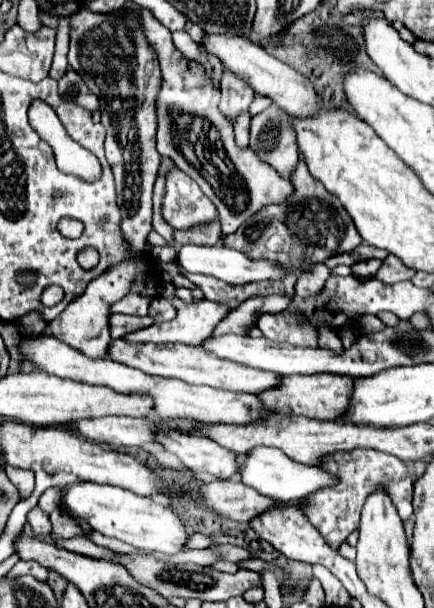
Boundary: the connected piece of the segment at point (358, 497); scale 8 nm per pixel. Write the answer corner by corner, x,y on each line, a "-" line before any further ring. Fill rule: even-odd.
356,448
350,452
330,452
330,456
324,456
318,464
324,472
330,472
338,482
334,486
326,486
316,490
314,494
304,498
302,514
318,528
326,544
332,548
338,548
356,528
360,522
360,510
366,500
366,496
374,490
378,484
386,484
386,490
390,490
390,496
394,498
394,506
398,508
398,514
402,520
410,520
412,510
412,478
408,472
406,462
398,460
396,456
390,456
386,452
378,452
372,448

